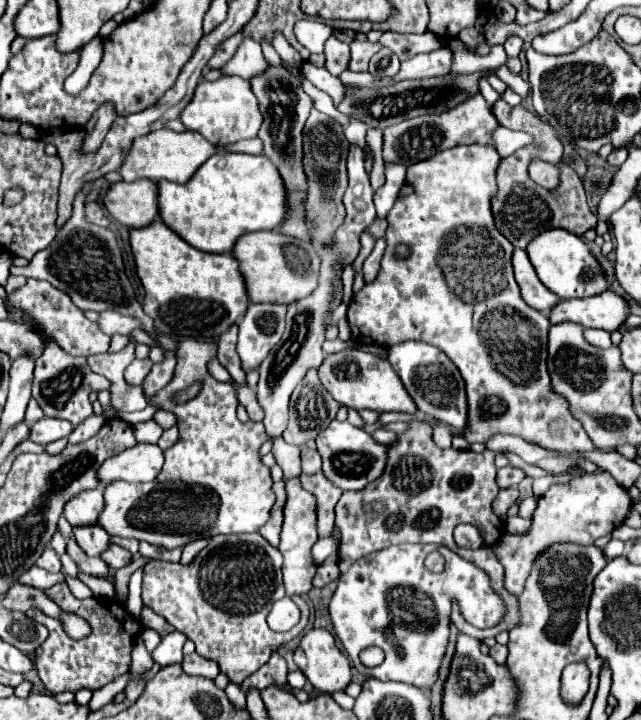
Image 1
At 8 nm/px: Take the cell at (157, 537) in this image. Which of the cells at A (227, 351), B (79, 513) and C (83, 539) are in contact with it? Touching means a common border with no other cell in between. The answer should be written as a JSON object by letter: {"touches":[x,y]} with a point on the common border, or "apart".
{"A":{"touches":[216,348]},"B":{"touches":[104,504]},"C":{"touches":[104,530]}}

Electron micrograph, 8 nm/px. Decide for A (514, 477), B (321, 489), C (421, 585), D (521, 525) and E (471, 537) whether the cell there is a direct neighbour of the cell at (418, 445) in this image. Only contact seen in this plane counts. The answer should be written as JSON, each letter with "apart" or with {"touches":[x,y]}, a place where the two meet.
{"A":{"touches":[495,480]},"B":{"touches":[334,508]},"C":{"touches":[460,556]},"D":{"touches":[503,524]},"E":{"touches":[478,534]}}

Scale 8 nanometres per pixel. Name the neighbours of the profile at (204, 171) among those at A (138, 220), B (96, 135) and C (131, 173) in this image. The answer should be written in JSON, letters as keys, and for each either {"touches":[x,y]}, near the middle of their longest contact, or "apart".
{"A":{"touches":[158,201]},"B":"apart","C":{"touches":[192,175]}}

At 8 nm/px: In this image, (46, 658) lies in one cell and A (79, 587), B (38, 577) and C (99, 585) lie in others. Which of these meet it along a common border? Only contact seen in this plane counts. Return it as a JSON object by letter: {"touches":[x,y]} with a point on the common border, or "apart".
{"A":{"touches":[73,593]},"B":{"touches":[53,584]},"C":{"touches":[103,597]}}

